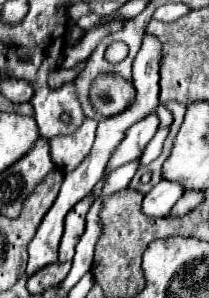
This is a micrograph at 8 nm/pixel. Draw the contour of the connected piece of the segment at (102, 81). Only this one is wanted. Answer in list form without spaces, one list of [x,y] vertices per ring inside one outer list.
[[[104,74],[94,80],[90,98],[100,116],[114,116],[132,106],[134,94],[136,90],[130,82],[114,74]]]

